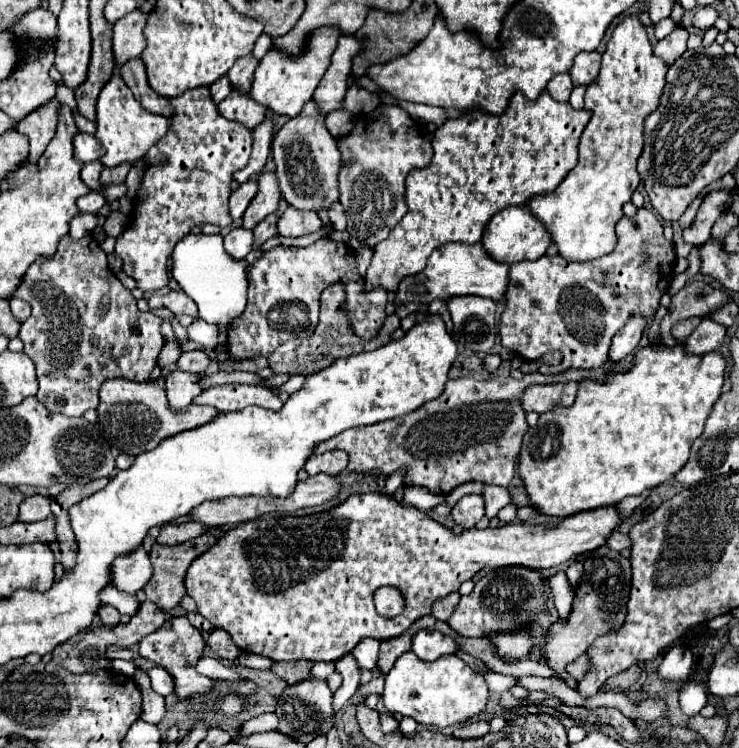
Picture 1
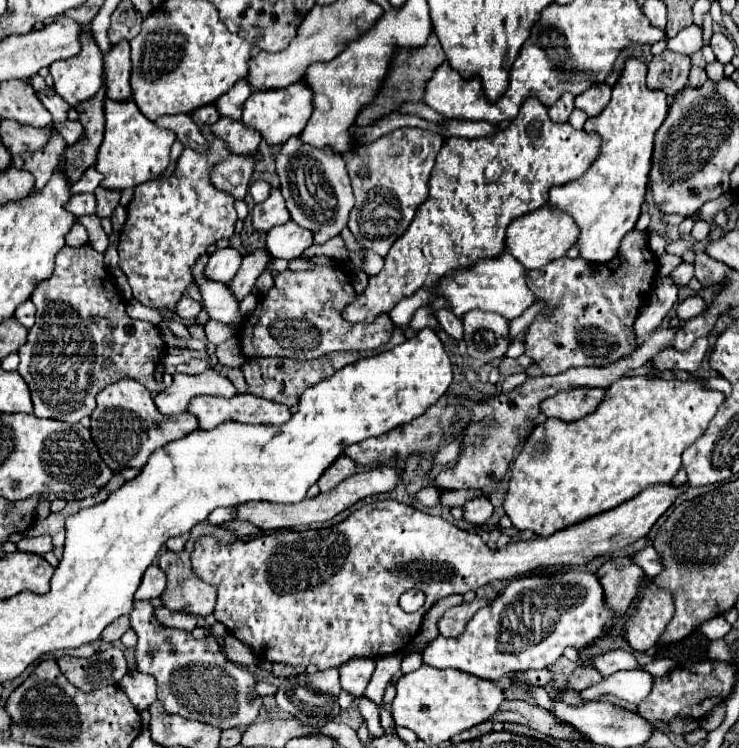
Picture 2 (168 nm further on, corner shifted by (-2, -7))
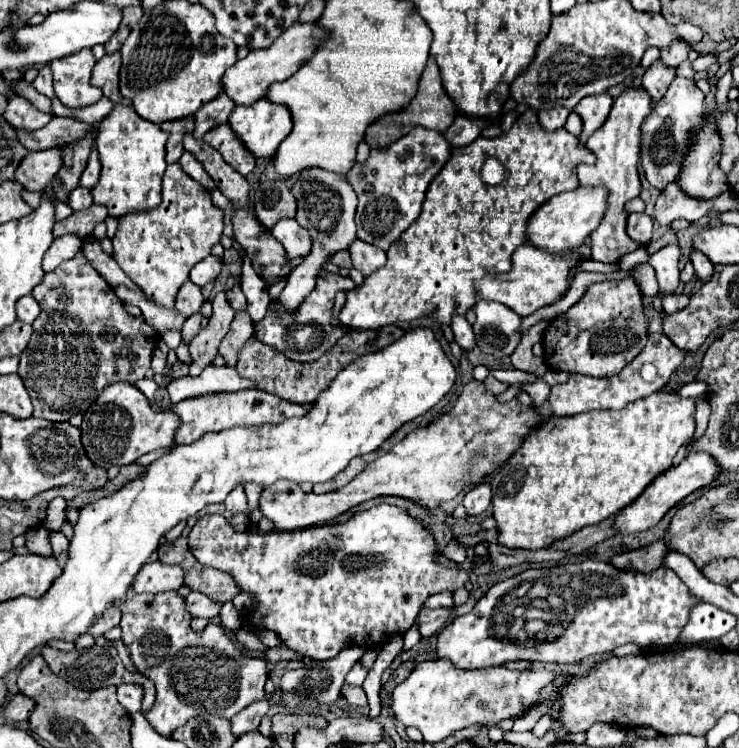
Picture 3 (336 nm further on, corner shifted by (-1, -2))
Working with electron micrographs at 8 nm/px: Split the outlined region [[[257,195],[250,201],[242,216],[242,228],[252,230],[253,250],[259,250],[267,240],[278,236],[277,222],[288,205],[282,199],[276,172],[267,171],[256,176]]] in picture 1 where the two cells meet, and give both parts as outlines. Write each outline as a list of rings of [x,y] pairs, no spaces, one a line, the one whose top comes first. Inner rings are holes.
[[[261,171],[256,179],[258,183],[257,195],[250,201],[249,207],[242,216],[242,228],[252,231],[261,220],[278,210],[282,200],[275,171]]]
[[[282,199],[279,204],[278,210],[275,213],[265,217],[264,220],[261,220],[255,228],[253,228],[253,250],[259,250],[267,240],[278,236],[277,233],[277,222],[280,214],[283,214],[284,210],[288,207],[286,200]]]

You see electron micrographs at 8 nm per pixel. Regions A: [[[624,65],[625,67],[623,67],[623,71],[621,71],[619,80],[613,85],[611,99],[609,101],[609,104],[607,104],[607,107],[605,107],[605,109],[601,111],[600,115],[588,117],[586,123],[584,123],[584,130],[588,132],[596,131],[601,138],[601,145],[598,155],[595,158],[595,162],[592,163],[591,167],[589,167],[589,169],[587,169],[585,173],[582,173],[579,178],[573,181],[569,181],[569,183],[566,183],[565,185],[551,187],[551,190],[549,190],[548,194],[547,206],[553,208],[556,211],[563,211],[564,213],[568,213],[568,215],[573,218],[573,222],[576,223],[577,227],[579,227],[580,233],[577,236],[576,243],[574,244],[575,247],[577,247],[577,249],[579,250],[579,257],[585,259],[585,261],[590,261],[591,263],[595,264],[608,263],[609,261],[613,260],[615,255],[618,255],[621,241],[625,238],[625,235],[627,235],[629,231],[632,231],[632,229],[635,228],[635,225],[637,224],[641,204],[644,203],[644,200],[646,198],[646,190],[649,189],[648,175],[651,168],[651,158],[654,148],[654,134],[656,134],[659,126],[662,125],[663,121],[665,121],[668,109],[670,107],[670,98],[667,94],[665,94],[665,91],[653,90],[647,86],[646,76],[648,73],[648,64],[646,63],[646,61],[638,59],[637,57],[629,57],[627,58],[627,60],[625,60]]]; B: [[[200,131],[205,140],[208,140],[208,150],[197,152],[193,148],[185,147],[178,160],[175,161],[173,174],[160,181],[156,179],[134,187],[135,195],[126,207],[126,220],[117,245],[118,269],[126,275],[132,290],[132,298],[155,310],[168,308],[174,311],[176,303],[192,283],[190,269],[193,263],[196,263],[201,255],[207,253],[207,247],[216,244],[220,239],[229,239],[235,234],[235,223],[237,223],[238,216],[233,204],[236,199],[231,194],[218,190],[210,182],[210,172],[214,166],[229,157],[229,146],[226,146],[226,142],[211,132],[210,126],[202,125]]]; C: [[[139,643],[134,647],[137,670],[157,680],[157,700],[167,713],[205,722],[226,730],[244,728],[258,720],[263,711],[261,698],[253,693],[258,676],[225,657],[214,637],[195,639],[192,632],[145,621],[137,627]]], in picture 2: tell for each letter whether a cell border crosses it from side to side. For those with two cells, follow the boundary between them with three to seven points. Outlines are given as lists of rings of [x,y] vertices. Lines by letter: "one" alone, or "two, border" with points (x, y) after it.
A: one
B: one
C: one

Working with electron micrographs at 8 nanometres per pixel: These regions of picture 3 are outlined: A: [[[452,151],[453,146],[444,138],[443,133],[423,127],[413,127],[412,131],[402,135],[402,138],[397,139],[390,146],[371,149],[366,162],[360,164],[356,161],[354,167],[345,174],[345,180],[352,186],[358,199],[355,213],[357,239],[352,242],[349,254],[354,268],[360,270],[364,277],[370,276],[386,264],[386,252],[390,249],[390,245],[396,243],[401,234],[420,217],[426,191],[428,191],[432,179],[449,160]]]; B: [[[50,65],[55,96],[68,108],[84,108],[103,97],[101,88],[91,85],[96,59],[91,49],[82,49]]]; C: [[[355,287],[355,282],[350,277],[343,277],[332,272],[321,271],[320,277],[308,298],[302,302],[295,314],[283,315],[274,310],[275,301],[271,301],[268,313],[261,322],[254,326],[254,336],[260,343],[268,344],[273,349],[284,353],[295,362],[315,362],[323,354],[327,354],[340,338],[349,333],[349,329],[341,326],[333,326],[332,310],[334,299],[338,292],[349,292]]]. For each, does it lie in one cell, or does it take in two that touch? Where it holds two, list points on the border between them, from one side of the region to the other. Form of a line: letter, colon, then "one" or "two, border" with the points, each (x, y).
A: two, border (357, 239), (372, 243), (385, 252)
B: one
C: one

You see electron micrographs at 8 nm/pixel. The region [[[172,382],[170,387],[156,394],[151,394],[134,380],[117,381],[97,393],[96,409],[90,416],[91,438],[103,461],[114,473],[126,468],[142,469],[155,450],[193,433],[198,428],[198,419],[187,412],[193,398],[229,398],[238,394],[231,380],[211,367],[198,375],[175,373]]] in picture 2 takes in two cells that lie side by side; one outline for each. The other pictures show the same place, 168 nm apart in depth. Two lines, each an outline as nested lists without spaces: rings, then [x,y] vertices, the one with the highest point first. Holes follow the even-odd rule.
[[[208,368],[198,375],[173,374],[173,383],[154,394],[157,410],[165,416],[176,416],[187,412],[189,403],[199,396],[229,398],[238,394],[231,380]]]
[[[134,380],[117,381],[99,391],[96,409],[90,417],[91,438],[103,461],[114,473],[126,468],[142,469],[155,450],[183,439],[198,428],[198,419],[188,412],[176,416],[162,415],[155,405],[154,394]]]

